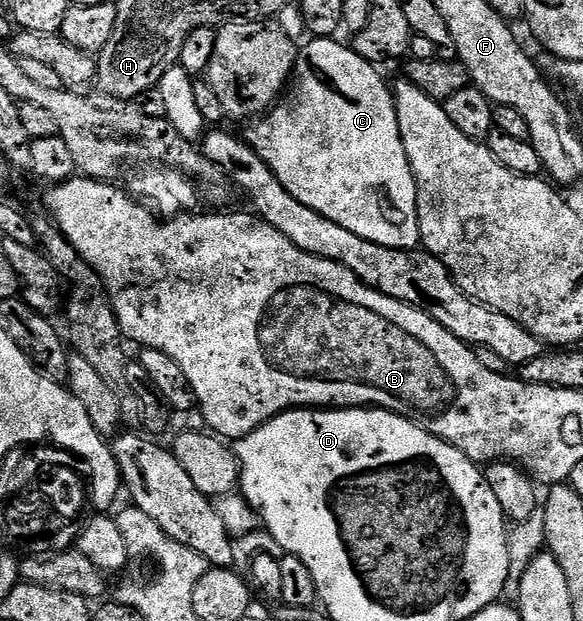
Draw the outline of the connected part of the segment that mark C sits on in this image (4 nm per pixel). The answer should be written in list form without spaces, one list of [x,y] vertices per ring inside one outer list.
[[[313,37],[310,43],[303,47],[303,57],[298,58],[295,68],[295,82],[288,92],[284,101],[278,102],[268,113],[260,116],[252,124],[249,132],[244,132],[245,142],[267,161],[271,173],[279,177],[283,189],[295,197],[295,201],[303,201],[307,209],[315,209],[327,221],[335,221],[335,225],[343,225],[343,229],[351,229],[358,237],[363,237],[367,241],[375,241],[375,245],[384,247],[394,247],[404,251],[416,248],[421,243],[421,230],[419,229],[419,213],[417,212],[417,182],[411,173],[411,165],[407,161],[407,153],[403,149],[403,137],[399,133],[399,117],[397,116],[397,101],[393,97],[390,84],[385,84],[385,79],[380,75],[378,68],[374,64],[363,61],[359,53],[355,53],[352,46],[336,43],[338,40],[333,37]]]

